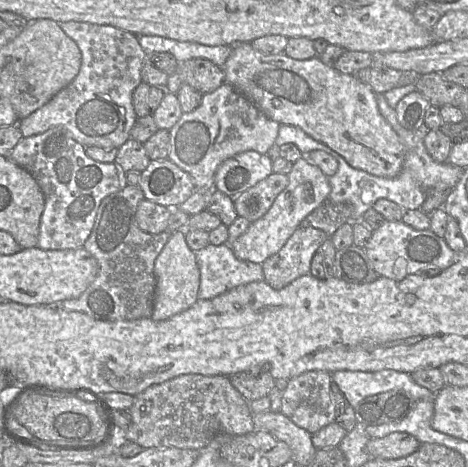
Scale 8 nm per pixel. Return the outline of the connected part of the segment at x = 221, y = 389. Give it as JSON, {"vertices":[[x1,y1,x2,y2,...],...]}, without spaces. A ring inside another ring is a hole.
{"vertices":[[184,374,152,385,134,396,129,412,131,422,125,439,143,449,176,447,202,450,219,433,239,436,257,430,248,401,227,376]]}

